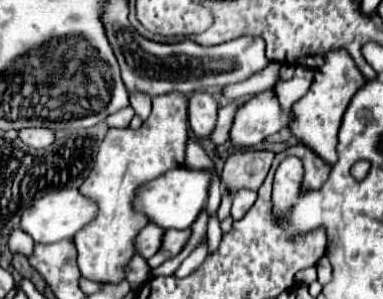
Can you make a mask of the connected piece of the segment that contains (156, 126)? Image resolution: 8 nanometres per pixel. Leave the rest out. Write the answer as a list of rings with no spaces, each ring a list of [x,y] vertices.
[[[183,94],[153,98],[153,112],[139,130],[107,130],[95,156],[95,166],[79,188],[83,196],[97,202],[97,216],[73,238],[77,244],[77,266],[85,278],[95,282],[121,282],[125,278],[125,266],[135,254],[133,240],[137,232],[147,226],[145,216],[135,214],[131,208],[133,194],[139,184],[149,182],[171,168],[183,166],[187,139],[187,99]]]

